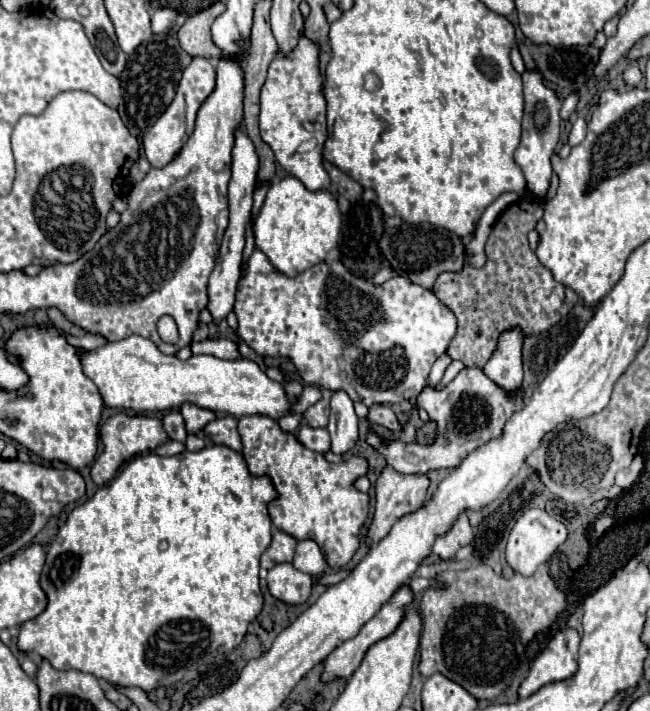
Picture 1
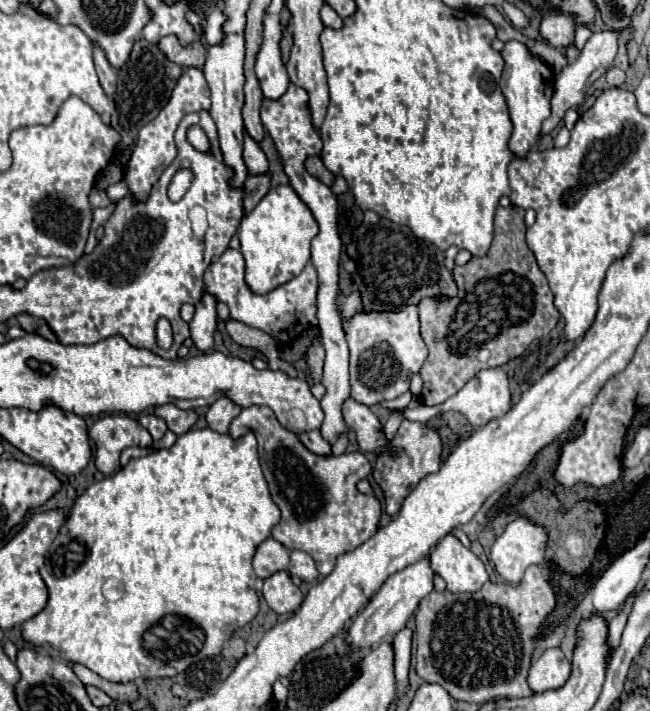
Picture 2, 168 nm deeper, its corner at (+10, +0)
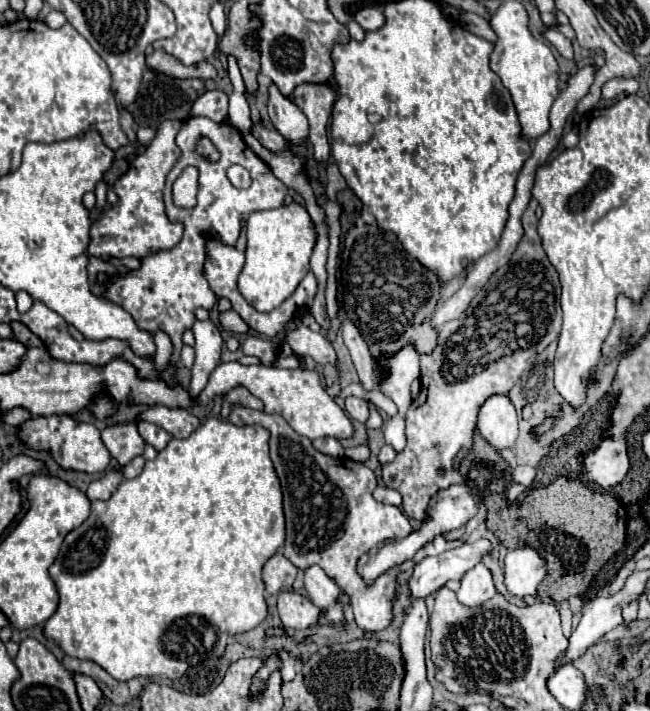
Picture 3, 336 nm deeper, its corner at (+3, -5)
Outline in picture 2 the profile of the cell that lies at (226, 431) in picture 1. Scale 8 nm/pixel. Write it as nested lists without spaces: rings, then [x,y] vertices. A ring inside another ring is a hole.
[[[220,396],[206,412],[206,420],[208,420],[208,426],[214,428],[216,432],[228,432],[228,426],[230,426],[230,420],[234,416],[238,416],[242,408],[232,402],[228,396]]]

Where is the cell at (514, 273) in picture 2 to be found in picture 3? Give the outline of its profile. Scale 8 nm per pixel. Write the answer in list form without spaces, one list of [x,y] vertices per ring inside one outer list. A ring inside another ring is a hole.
[[[531,201],[525,209],[521,223],[523,223],[523,239],[519,241],[511,261],[507,267],[501,267],[481,289],[479,297],[475,297],[465,313],[453,321],[447,321],[439,329],[437,347],[429,355],[421,355],[421,385],[425,393],[425,401],[421,397],[411,403],[407,411],[407,445],[397,457],[383,465],[383,481],[387,487],[395,489],[403,497],[403,511],[407,517],[417,521],[425,519],[425,507],[435,491],[449,487],[451,483],[463,483],[461,473],[457,471],[461,459],[471,451],[471,435],[477,421],[479,405],[495,393],[509,393],[515,381],[521,377],[525,369],[537,359],[537,355],[553,341],[557,341],[561,333],[561,285],[555,273],[555,267],[549,263],[543,247],[541,237],[537,233],[537,217],[535,217],[537,201]]]

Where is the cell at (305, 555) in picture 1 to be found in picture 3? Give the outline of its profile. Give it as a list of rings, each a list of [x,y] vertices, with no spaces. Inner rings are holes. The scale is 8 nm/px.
[[[311,565],[309,569],[303,571],[303,575],[305,575],[305,589],[311,601],[317,607],[325,609],[325,621],[329,625],[341,621],[345,617],[345,611],[343,611],[343,605],[337,601],[341,593],[339,585],[333,579],[329,579],[319,565]]]

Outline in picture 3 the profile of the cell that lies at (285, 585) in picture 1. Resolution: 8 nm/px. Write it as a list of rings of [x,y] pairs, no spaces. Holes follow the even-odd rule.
[[[297,591],[279,593],[277,611],[285,627],[307,629],[311,625],[319,625],[319,609],[309,601],[309,597]]]

